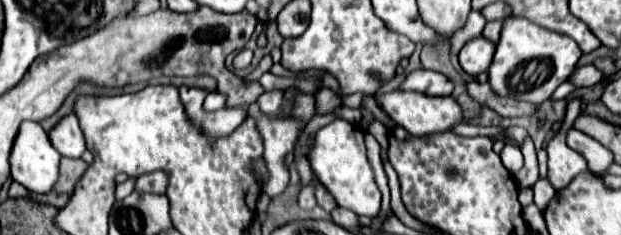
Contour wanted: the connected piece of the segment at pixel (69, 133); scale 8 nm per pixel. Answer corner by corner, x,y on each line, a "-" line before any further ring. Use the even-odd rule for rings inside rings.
67,114
55,124
49,130
49,140
61,156
81,158
81,154
85,152
85,136
79,128
79,120
75,114

